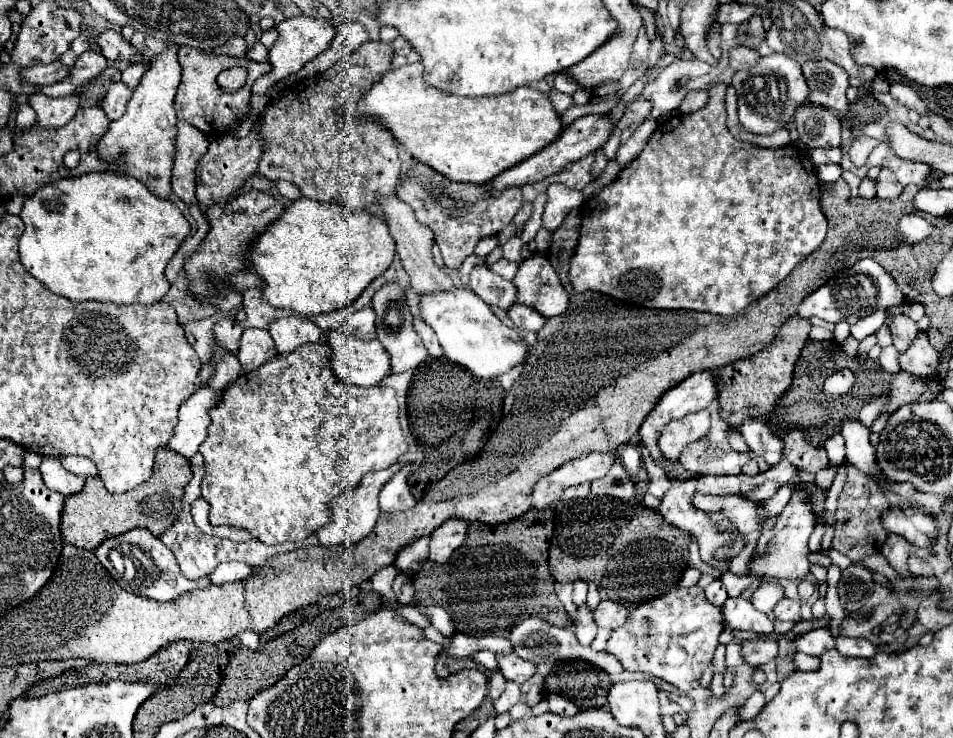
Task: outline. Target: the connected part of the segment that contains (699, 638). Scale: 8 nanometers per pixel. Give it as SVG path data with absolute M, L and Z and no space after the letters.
M698 586L676 588L634 608L628 622L610 634L606 652L616 656L630 672L644 672L662 678L682 692L688 692L700 686L700 676L712 662L722 630L724 618L720 608L706 602L704 592Z

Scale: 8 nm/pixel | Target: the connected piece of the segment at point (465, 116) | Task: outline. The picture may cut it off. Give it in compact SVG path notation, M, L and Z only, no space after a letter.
M420 62L404 64L402 68L388 70L374 86L370 86L364 92L360 102L356 102L356 118L380 122L412 160L434 168L436 172L444 174L446 178L452 178L454 182L470 182L470 184L490 182L508 166L514 166L524 158L532 156L536 150L542 150L544 144L548 146L552 140L558 138L562 130L560 118L548 94L542 94L530 86L524 88L520 86L512 90L512 94L500 94L488 98L462 98L426 86L420 74Z

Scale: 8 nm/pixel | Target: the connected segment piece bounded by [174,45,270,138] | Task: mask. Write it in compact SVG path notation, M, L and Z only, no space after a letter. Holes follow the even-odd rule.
M184 45L179 48L178 51L179 63L182 67L182 77L178 90L176 92L176 100L174 100L174 108L176 108L176 114L180 120L186 120L190 122L192 126L196 126L198 130L202 130L204 134L212 134L212 136L224 136L228 134L230 130L230 124L242 116L246 112L246 106L248 106L248 98L250 98L250 88L254 84L254 80L264 74L264 72L270 72L270 66L268 64L260 64L260 62L250 62L250 60L244 60L244 58L228 58L228 56L214 56L214 54L204 54L200 50L196 50L191 46ZM234 66L240 66L240 68L246 68L248 72L248 78L246 78L246 84L236 90L236 92L226 92L218 86L216 78L222 70L226 68L234 68Z

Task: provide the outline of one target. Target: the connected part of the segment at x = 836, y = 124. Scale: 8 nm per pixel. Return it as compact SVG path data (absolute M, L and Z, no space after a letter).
M802 104L794 114L800 140L808 148L840 146L840 120L826 108Z

